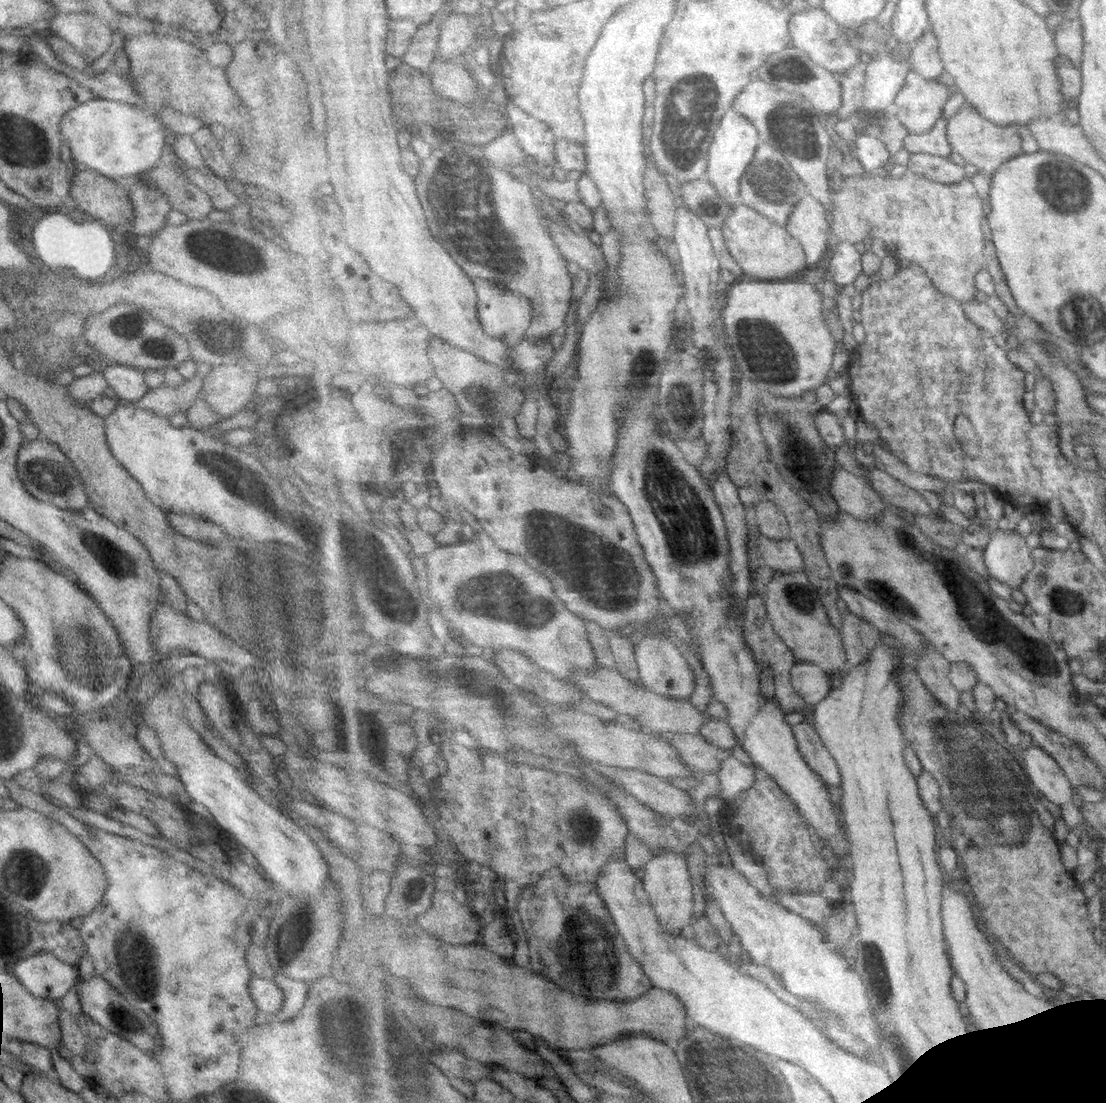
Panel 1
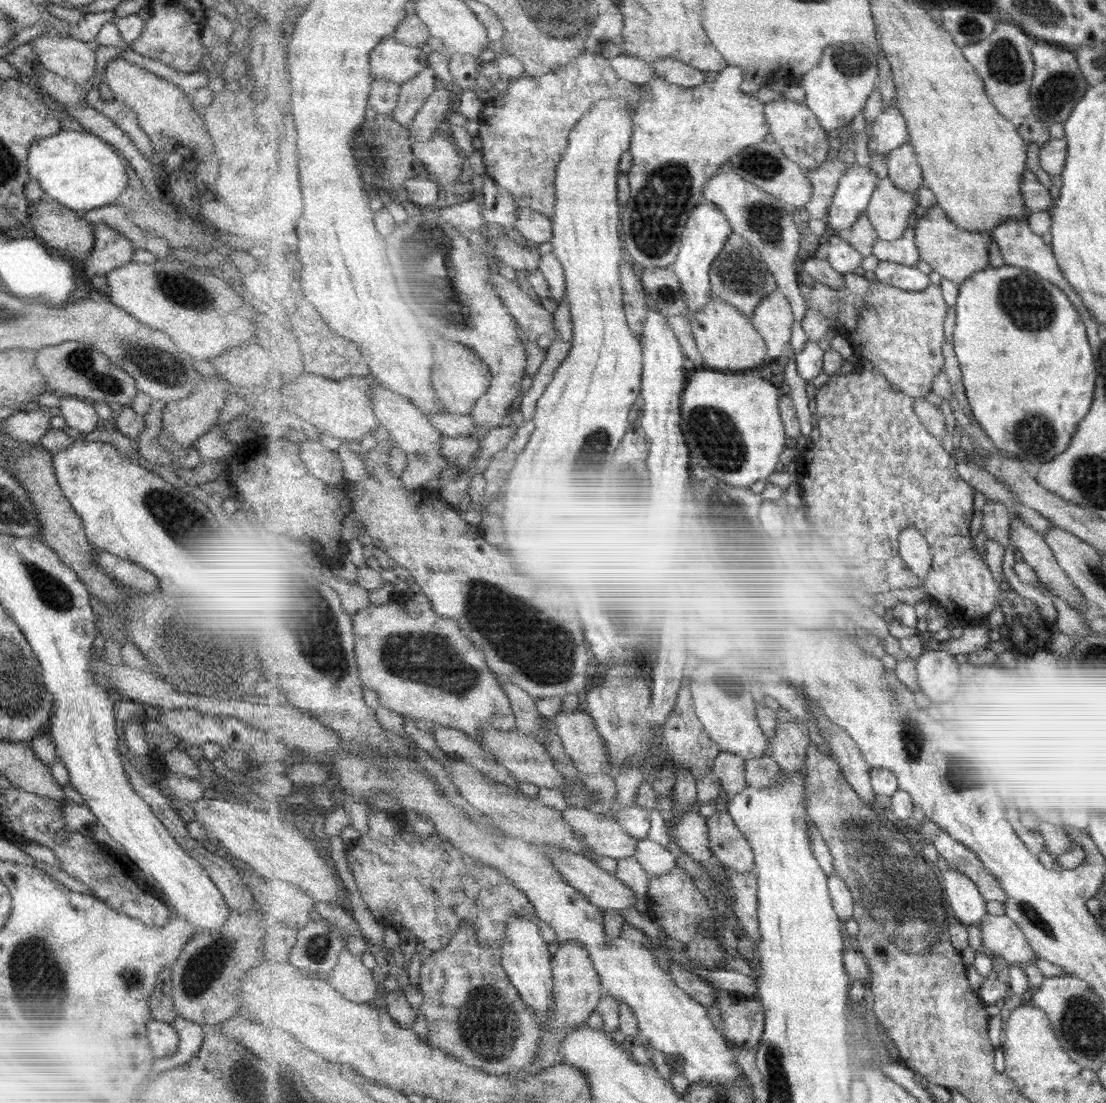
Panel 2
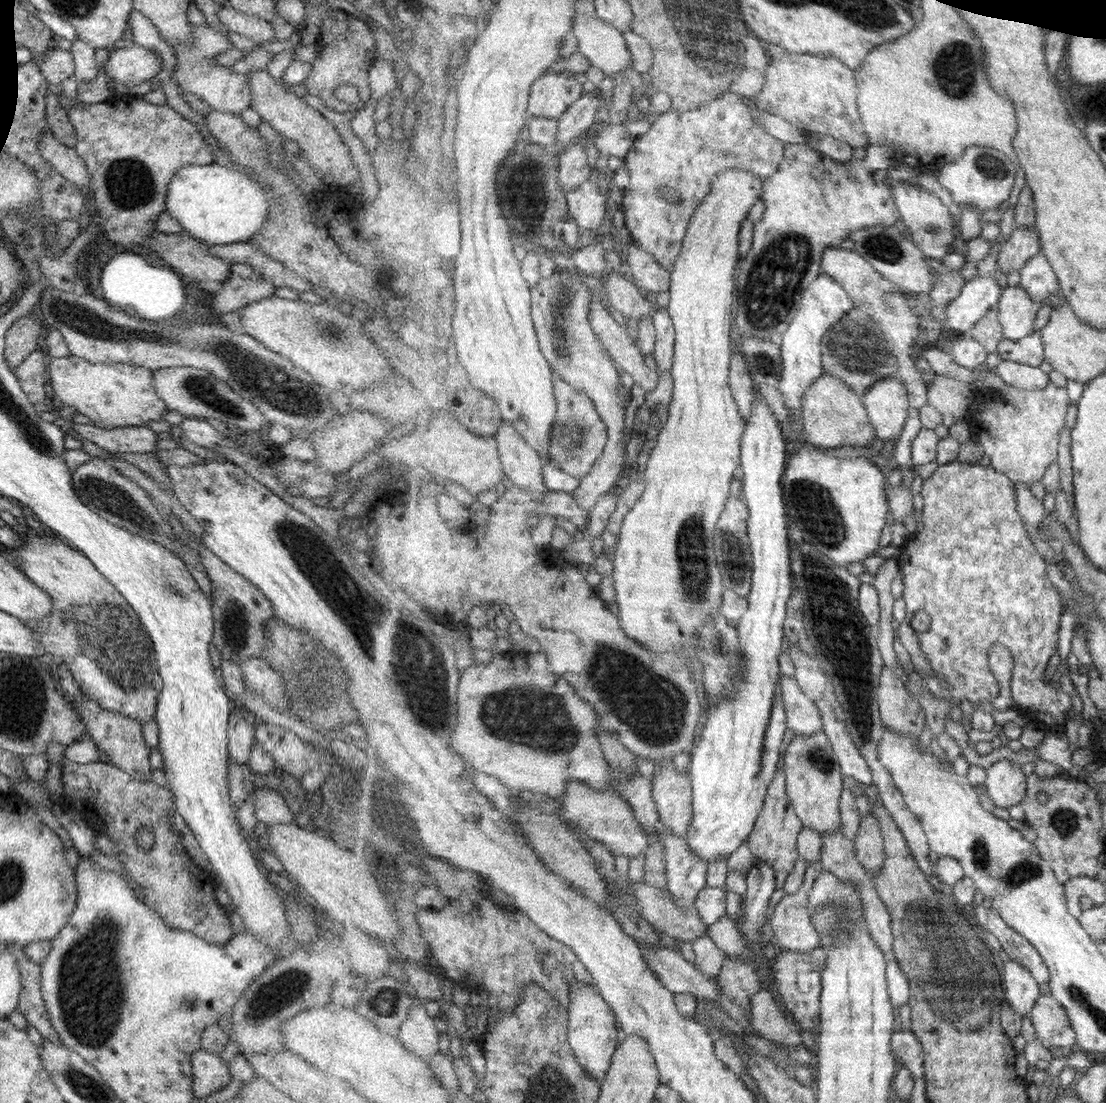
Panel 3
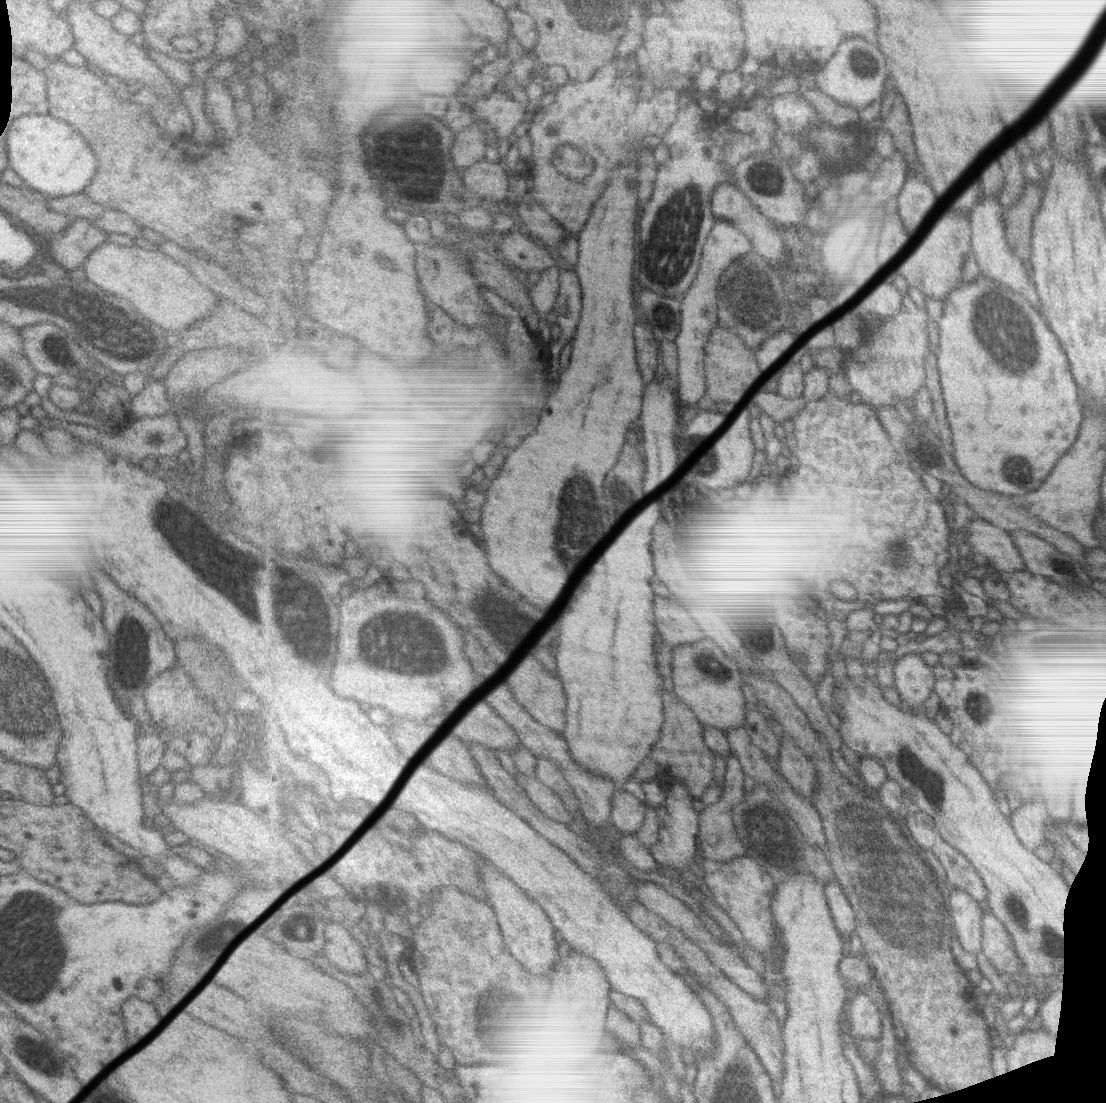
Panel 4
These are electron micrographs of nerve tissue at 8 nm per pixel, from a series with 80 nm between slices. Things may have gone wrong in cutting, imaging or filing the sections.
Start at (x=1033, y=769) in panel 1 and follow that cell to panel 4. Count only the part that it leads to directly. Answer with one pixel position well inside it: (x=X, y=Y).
(x=968, y=913)

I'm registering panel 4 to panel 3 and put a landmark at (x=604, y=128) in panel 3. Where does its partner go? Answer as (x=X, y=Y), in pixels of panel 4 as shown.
(x=499, y=104)

